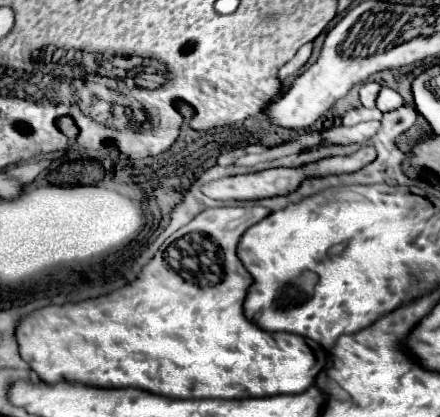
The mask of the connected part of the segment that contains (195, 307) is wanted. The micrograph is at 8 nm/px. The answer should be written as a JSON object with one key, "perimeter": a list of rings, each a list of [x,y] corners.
{"perimeter":[[[264,207],[202,211],[164,241],[132,283],[98,299],[64,303],[62,327],[58,305],[26,315],[16,327],[20,357],[46,383],[66,379],[96,387],[138,387],[172,399],[304,393],[322,371],[326,353],[300,335],[266,333],[242,313],[250,275],[238,263],[236,245],[242,233],[268,213]]]}

